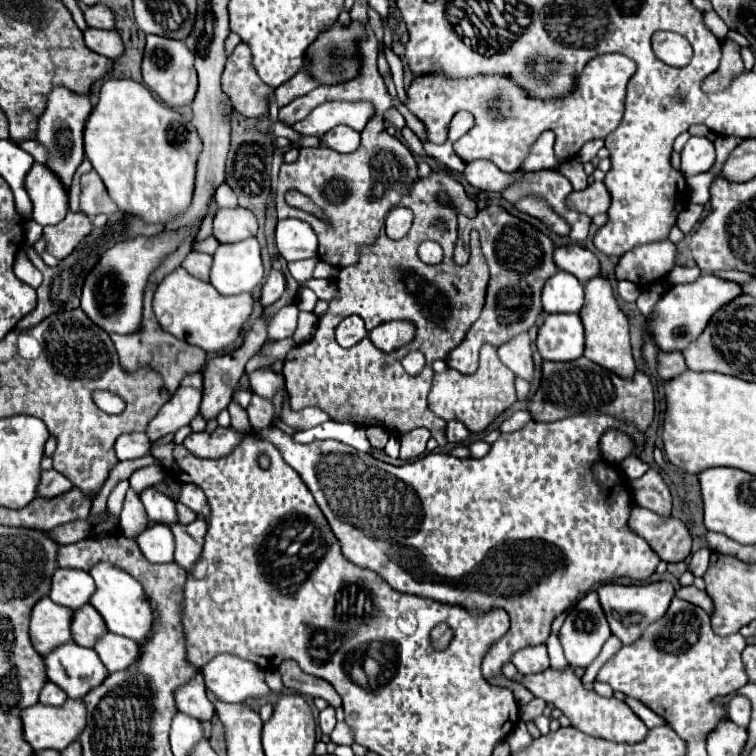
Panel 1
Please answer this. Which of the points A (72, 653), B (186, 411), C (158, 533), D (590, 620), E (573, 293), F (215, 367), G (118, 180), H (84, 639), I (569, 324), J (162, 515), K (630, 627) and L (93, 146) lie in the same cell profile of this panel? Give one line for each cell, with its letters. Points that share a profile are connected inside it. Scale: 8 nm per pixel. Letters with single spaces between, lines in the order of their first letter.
A
B
C
D
E
F
G L
H
I
J
K

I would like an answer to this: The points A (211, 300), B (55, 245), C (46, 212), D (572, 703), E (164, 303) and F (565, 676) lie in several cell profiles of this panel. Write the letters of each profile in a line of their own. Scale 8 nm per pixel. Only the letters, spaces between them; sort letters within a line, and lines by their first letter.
A E
B
C
D F

